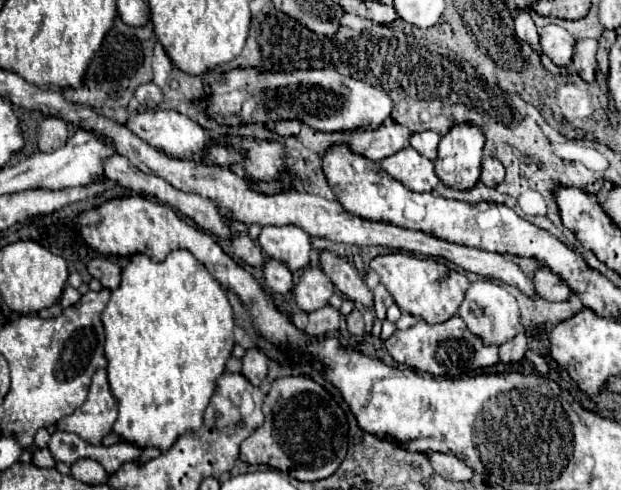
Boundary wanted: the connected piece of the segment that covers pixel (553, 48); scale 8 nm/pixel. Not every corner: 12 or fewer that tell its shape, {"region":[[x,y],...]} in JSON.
{"region":[[559,25],[539,29],[541,51],[559,67],[569,67],[573,35]]}

